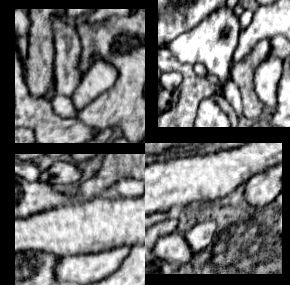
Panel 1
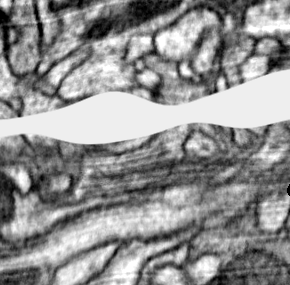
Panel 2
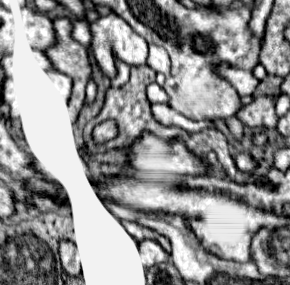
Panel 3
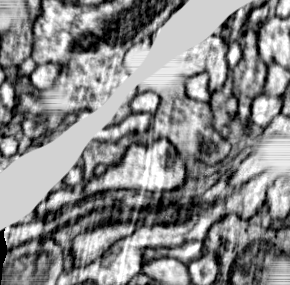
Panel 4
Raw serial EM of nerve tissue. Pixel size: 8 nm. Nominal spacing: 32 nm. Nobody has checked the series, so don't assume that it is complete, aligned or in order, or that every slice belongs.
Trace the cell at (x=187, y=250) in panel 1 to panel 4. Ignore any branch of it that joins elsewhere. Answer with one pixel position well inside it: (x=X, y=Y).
(x=172, y=272)

